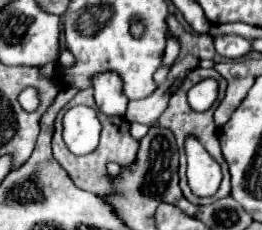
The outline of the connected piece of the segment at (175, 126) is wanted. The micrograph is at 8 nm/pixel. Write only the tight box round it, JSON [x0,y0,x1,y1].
[158,68,230,206]

